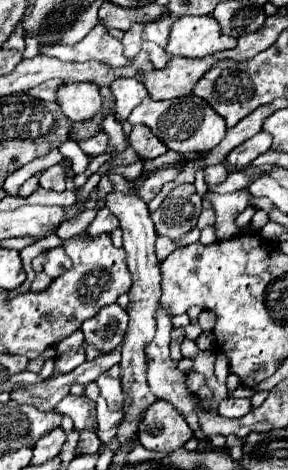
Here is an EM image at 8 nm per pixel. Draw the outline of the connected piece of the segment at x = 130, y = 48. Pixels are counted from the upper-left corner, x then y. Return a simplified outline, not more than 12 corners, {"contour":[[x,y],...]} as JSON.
{"contour":[[133,24],[123,36],[125,58],[135,58],[141,44],[141,26]]}

